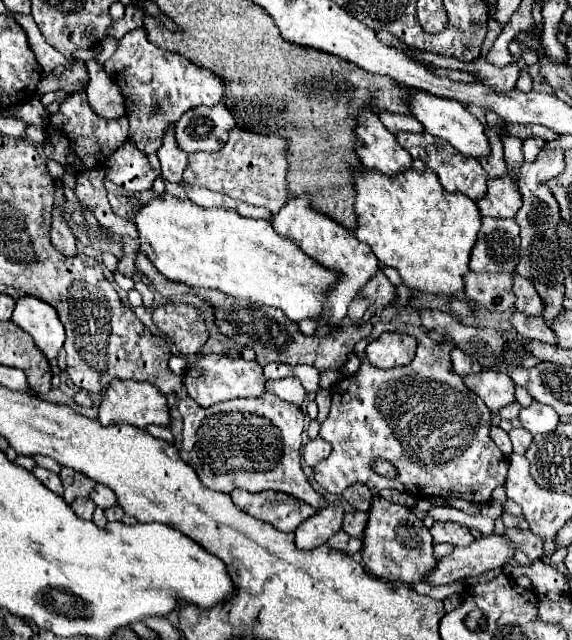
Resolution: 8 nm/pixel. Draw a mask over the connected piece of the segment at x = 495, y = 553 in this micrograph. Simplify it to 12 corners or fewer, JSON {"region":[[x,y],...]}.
{"region":[[482,536],[438,560],[424,582],[452,584],[504,566],[516,548]]}

